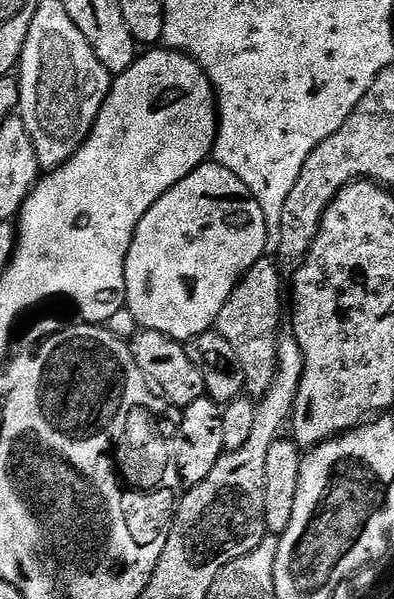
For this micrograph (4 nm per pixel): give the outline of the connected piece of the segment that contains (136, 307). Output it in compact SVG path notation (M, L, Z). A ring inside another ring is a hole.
M217 162L201 164L188 178L176 182L140 218L126 259L126 307L139 328L160 330L160 334L168 334L174 340L191 340L217 325L224 302L228 302L239 280L257 260L263 259L265 252L266 223L260 202L252 198L248 186L232 170Z

